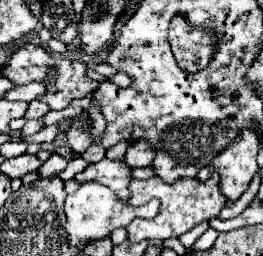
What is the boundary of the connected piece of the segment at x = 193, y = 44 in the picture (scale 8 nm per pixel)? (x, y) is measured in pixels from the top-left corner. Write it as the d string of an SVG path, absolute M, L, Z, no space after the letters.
M175 16L169 24L169 42L177 64L187 72L199 72L213 56L213 34L189 28L181 16Z

